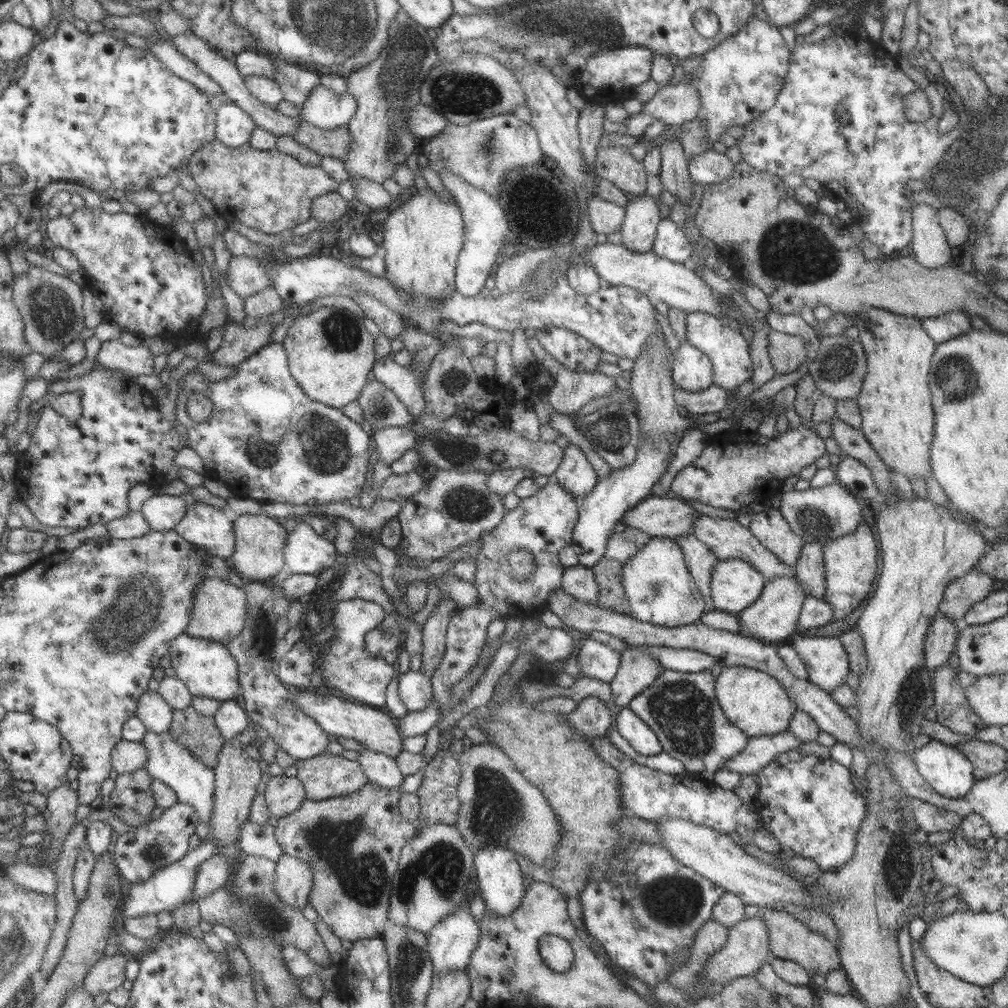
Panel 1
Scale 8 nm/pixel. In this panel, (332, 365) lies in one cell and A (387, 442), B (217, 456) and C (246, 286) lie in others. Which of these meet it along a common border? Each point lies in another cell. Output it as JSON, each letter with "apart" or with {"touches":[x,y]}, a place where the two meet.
{"A":"apart","B":{"touches":[298,385]},"C":"apart"}

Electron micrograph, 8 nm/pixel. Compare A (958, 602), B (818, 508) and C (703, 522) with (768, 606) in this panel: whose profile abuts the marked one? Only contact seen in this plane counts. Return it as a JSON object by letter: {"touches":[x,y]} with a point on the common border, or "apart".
{"A":"apart","B":"apart","C":{"touches":[782,576]}}

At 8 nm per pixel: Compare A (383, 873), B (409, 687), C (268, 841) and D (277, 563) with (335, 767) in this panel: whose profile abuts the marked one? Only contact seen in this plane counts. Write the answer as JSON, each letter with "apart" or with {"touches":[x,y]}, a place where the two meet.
{"A":{"touches":[337,795]},"B":"apart","C":"apart","D":"apart"}

